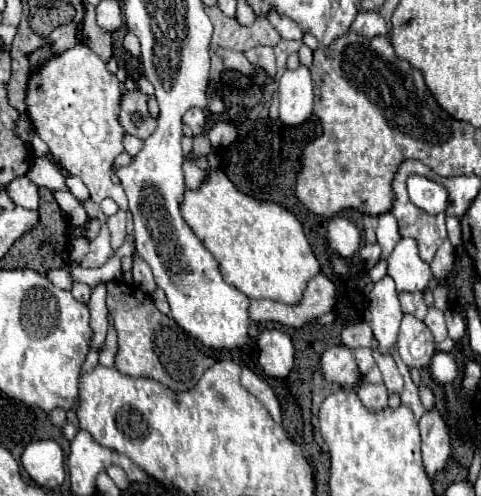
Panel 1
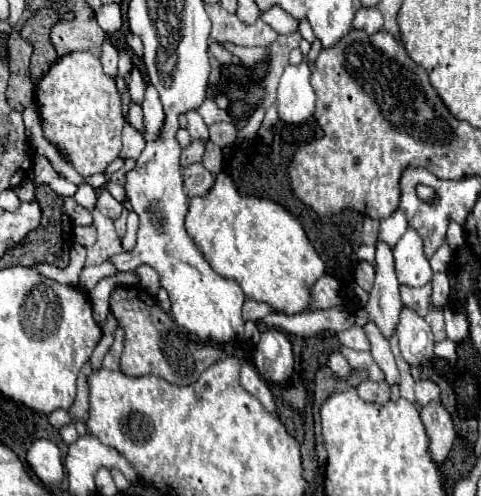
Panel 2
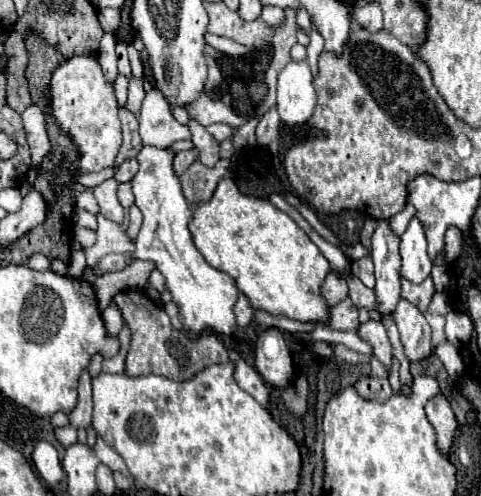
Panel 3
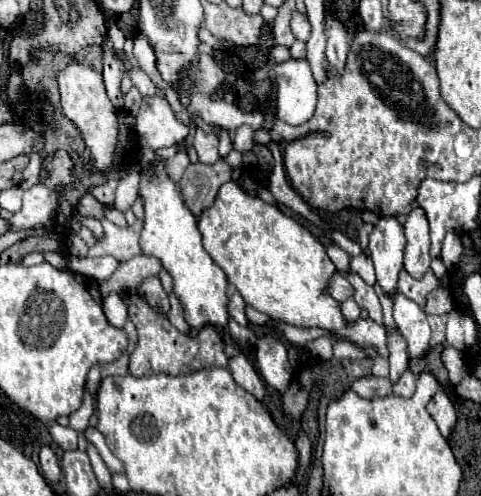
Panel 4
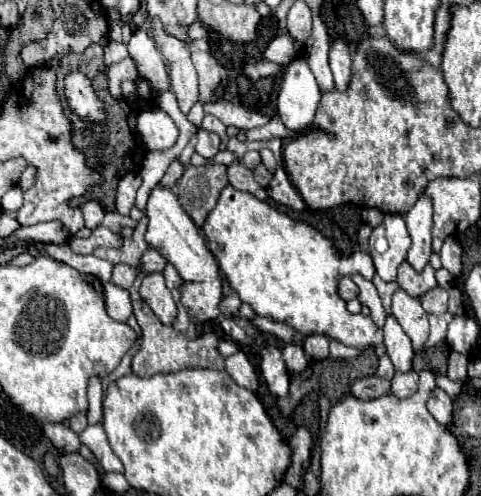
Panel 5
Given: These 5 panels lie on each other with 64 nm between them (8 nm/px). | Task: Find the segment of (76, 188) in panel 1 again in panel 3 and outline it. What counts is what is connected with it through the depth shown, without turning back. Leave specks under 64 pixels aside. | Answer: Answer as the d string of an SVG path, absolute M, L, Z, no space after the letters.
M92 192L78 194L78 196L76 196L76 206L82 208L82 210L88 210L88 212L92 212L92 214L98 214L98 212L100 212L100 208L98 208L96 198L94 198Z

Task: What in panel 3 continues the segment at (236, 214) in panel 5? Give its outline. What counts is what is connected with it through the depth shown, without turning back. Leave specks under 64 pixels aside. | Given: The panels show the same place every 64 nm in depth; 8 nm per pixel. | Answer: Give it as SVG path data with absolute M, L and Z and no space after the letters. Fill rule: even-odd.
M224 178L212 200L196 206L190 232L202 256L214 268L232 276L252 308L300 322L326 324L330 320L330 306L320 294L320 286L330 272L328 260L308 234L268 200L246 196L234 180ZM364 256L360 260L354 260L352 262L352 270L354 270L356 276L360 276L360 280L368 288L374 288L374 264L372 264L372 258L370 256ZM368 320L364 324L358 326L358 334L362 340L366 340L372 350L374 350L374 356L386 366L390 368L390 362L392 362L392 346L388 342L388 336L386 336L386 330L382 326L382 322L374 322L374 320Z

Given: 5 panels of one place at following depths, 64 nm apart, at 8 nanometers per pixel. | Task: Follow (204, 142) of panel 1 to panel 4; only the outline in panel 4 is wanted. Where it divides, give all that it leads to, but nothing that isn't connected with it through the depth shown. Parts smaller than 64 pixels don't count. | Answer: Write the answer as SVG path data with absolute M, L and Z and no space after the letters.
M180 150L176 156L172 156L170 160L166 160L166 172L168 172L168 176L170 176L174 182L178 182L178 180L182 178L184 170L188 168L188 164L190 164L188 156L184 154L184 150Z

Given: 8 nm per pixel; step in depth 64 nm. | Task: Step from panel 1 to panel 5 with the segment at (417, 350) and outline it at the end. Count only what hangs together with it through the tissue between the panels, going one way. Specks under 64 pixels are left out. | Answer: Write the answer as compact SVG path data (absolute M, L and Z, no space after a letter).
M398 288L392 294L392 314L410 336L414 350L422 350L428 340L428 314L424 312L420 300Z

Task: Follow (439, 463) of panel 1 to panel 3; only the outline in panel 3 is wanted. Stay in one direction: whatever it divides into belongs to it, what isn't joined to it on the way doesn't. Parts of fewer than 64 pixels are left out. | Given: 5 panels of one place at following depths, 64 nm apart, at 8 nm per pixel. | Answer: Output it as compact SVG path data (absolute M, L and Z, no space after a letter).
M436 394L436 396L426 404L426 416L428 416L428 420L432 422L432 426L436 428L440 450L446 454L446 452L450 450L454 432L456 432L456 428L458 428L458 422L456 422L456 416L454 416L454 412L452 412L450 402L448 402L442 394Z

